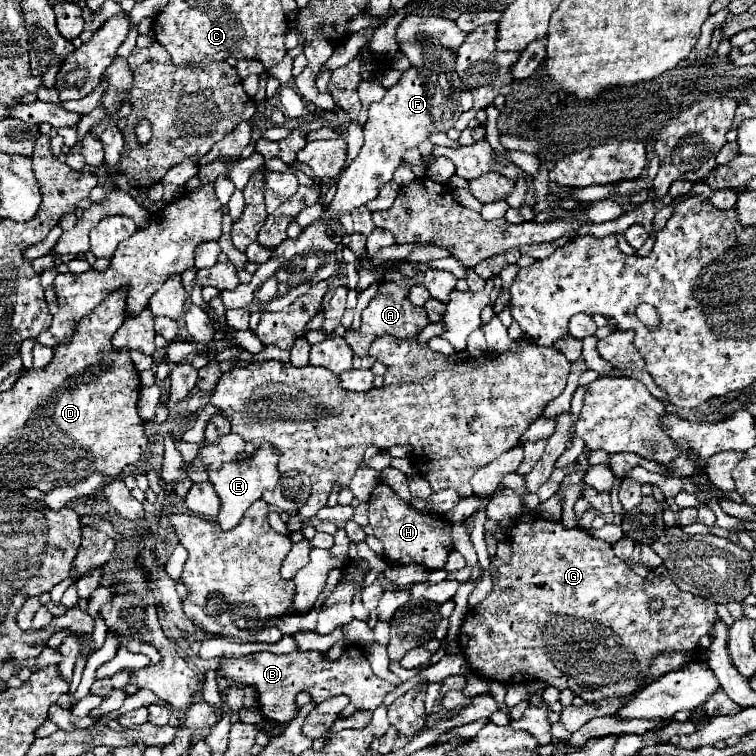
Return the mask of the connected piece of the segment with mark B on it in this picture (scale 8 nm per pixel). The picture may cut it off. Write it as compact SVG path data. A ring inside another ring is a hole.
M348 646L344 654L334 662L324 660L320 652L292 652L292 654L256 652L242 658L220 658L218 674L226 678L230 684L244 684L256 688L262 716L274 722L288 722L298 714L294 700L296 694L302 690L310 692L316 704L326 698L346 694L358 710L376 710L384 702L386 694L390 694L396 688L394 684L380 680L372 672L370 662L366 660L364 650L360 646Z

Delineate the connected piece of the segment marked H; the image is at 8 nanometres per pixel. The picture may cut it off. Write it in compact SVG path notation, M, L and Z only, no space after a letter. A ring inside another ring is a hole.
M380 482L370 496L368 502L368 518L374 530L374 536L384 544L384 556L392 564L420 564L428 566L428 570L442 570L450 552L454 550L452 544L452 524L446 522L440 514L422 514L414 510L410 504L404 504L388 484Z

